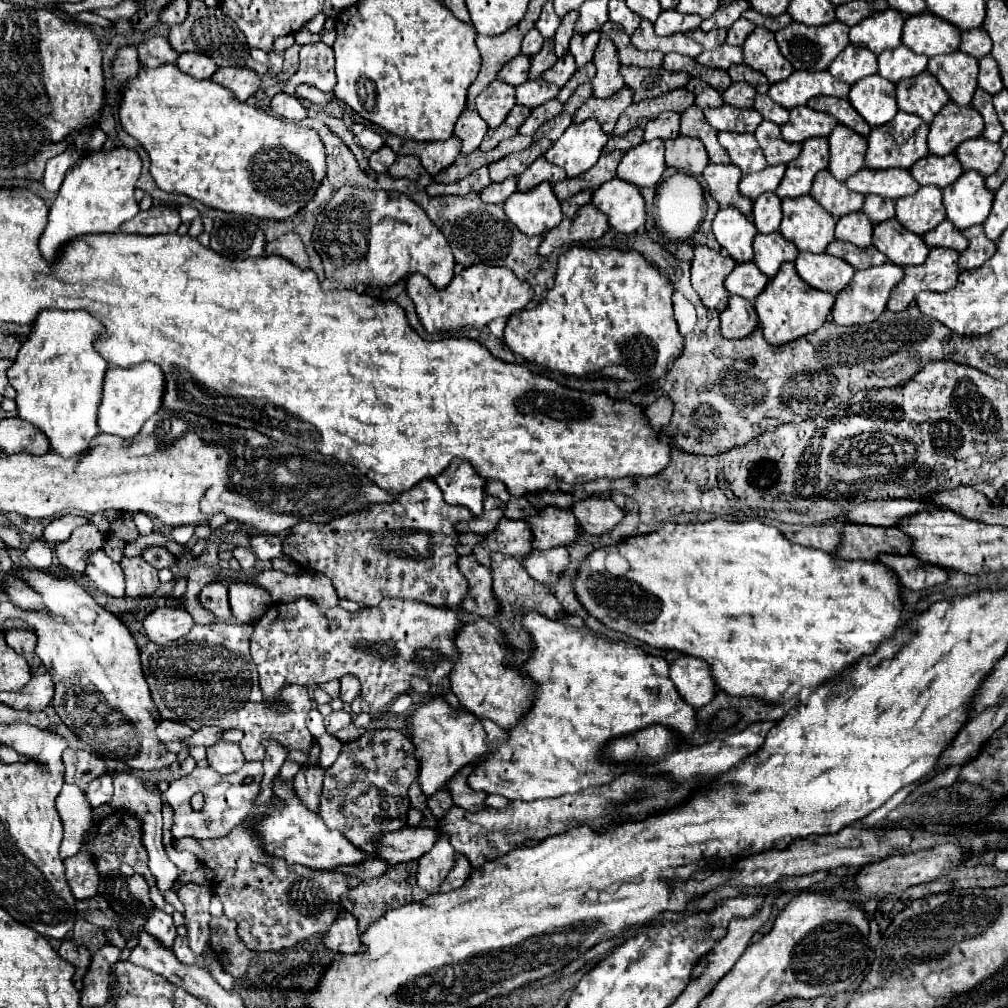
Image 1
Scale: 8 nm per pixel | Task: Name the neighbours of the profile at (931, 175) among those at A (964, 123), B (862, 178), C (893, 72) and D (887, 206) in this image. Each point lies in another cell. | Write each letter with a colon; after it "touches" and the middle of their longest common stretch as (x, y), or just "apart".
A: touches (941, 156)
B: touches (913, 178)
C: apart
D: apart

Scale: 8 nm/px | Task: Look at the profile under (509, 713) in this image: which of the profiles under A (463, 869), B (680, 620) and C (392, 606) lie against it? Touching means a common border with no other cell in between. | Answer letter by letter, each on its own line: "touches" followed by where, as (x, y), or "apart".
A: apart
B: apart
C: touches (454, 649)

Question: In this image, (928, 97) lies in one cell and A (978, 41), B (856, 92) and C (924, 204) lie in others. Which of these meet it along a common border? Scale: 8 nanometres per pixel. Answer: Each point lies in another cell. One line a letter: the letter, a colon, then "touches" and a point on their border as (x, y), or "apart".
A: apart
B: touches (894, 97)
C: apart

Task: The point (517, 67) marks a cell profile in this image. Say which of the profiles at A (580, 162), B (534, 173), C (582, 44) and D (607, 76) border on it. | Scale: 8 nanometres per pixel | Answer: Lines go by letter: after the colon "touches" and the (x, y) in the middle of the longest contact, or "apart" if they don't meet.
A: apart
B: apart
C: apart
D: apart

